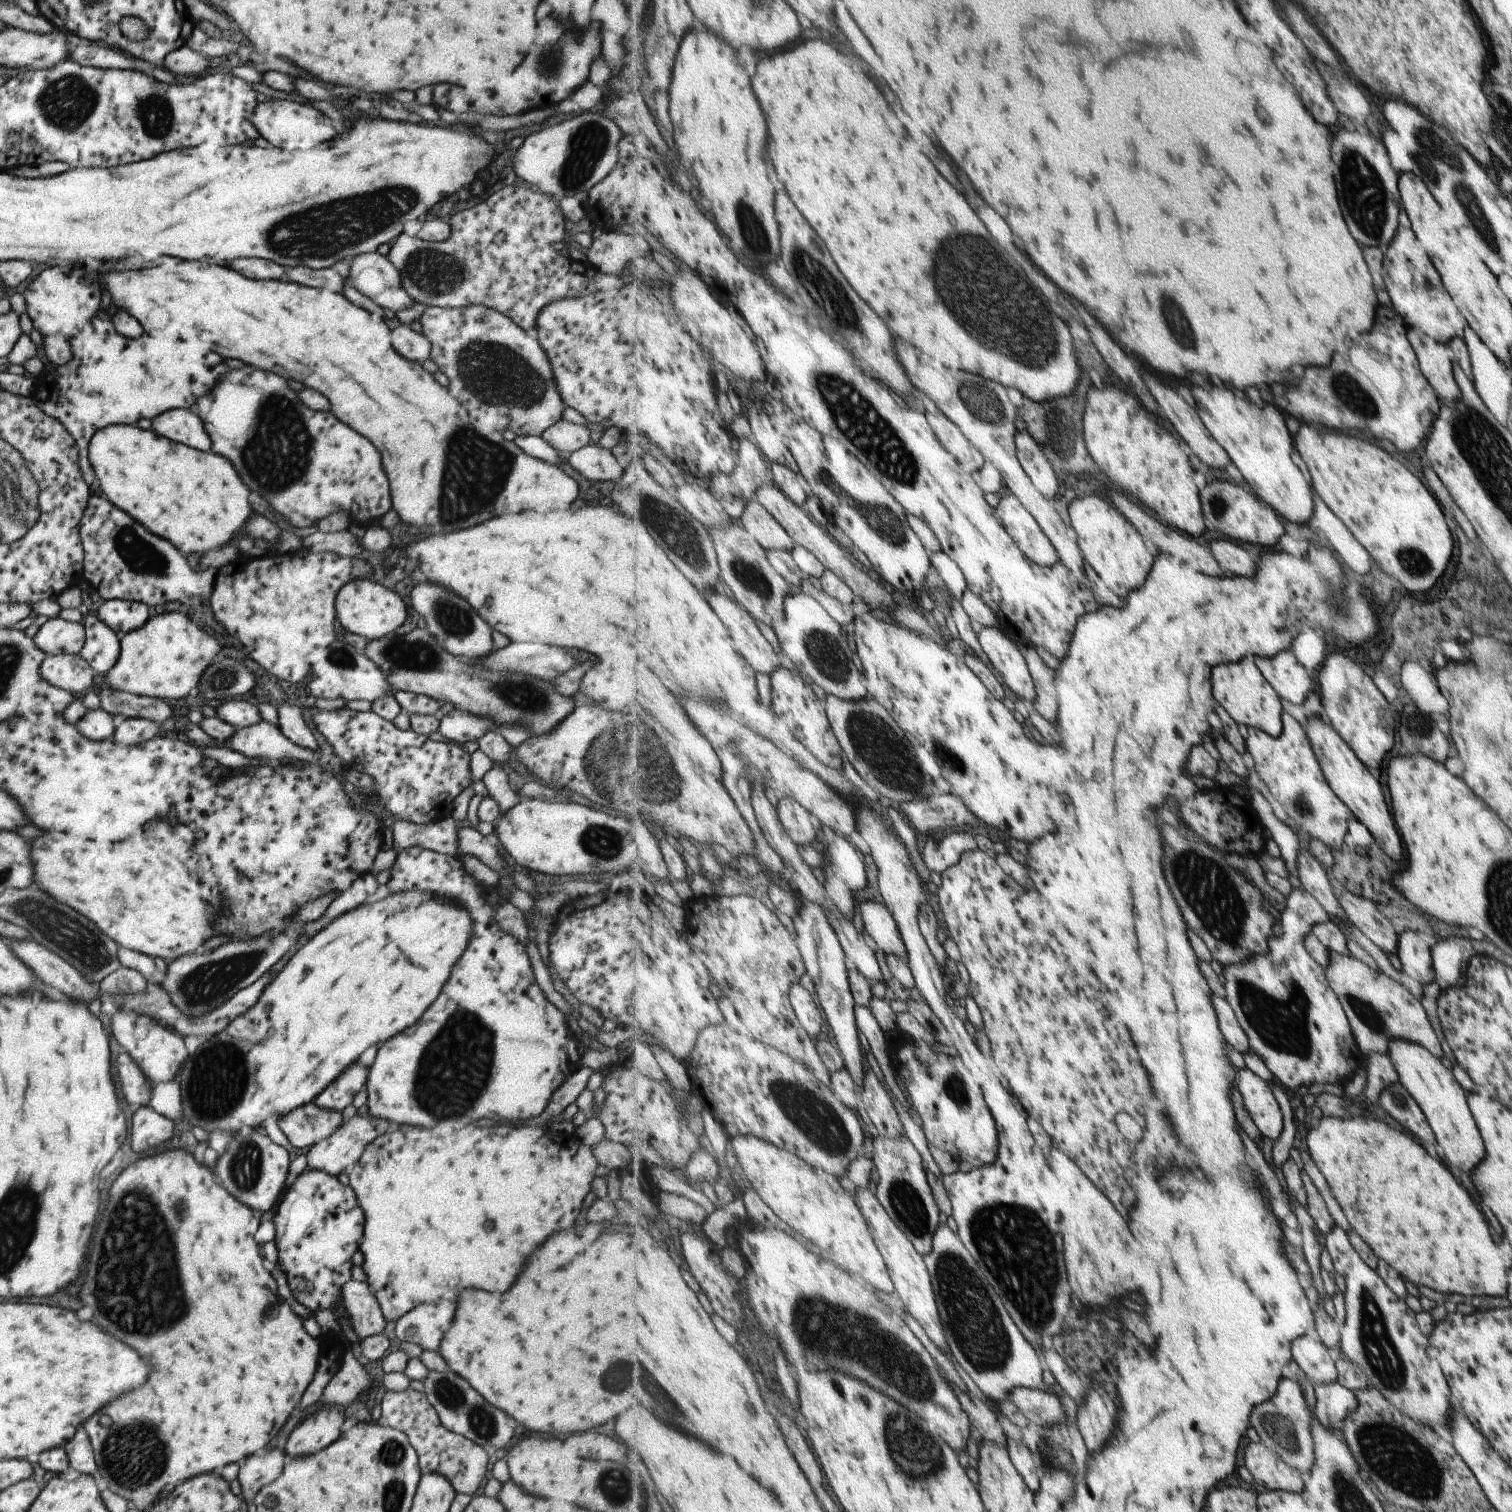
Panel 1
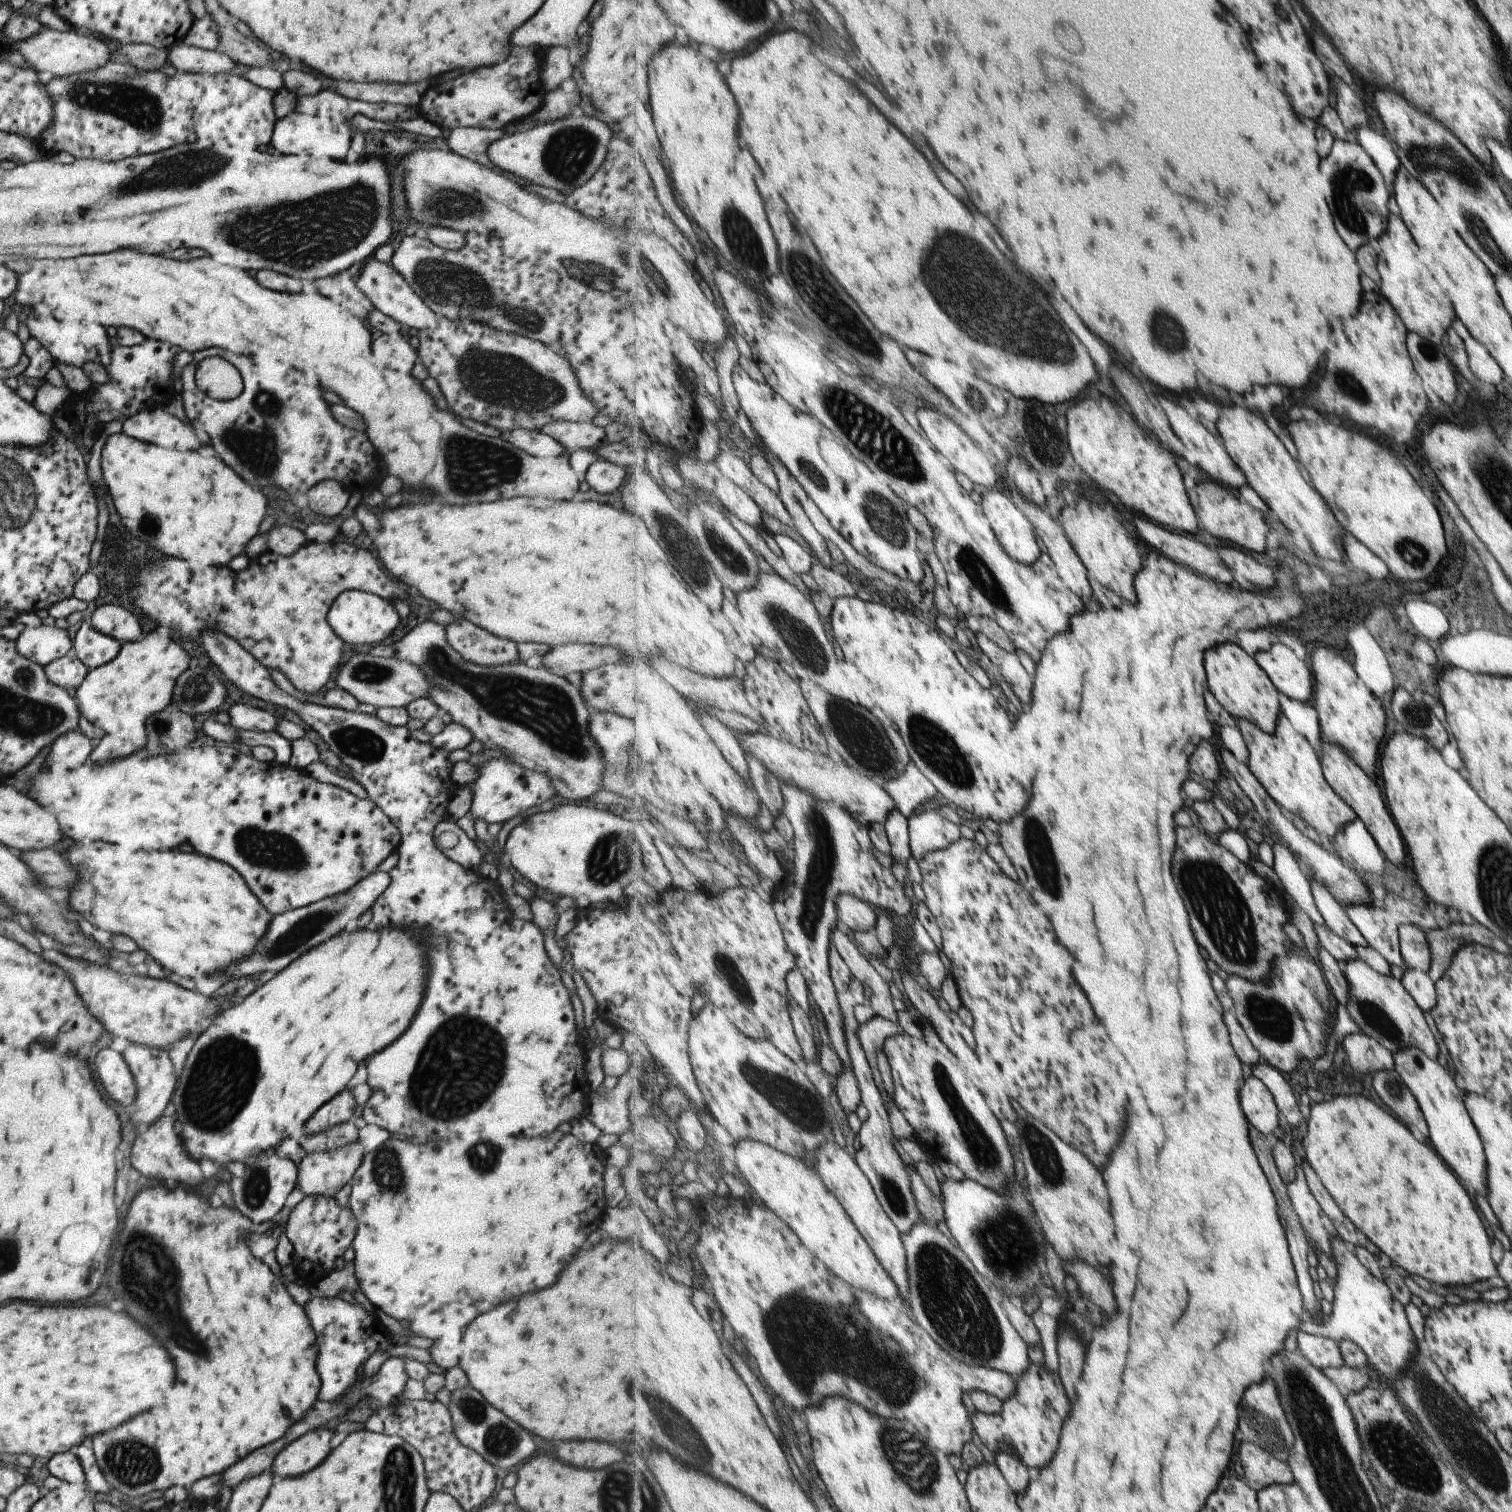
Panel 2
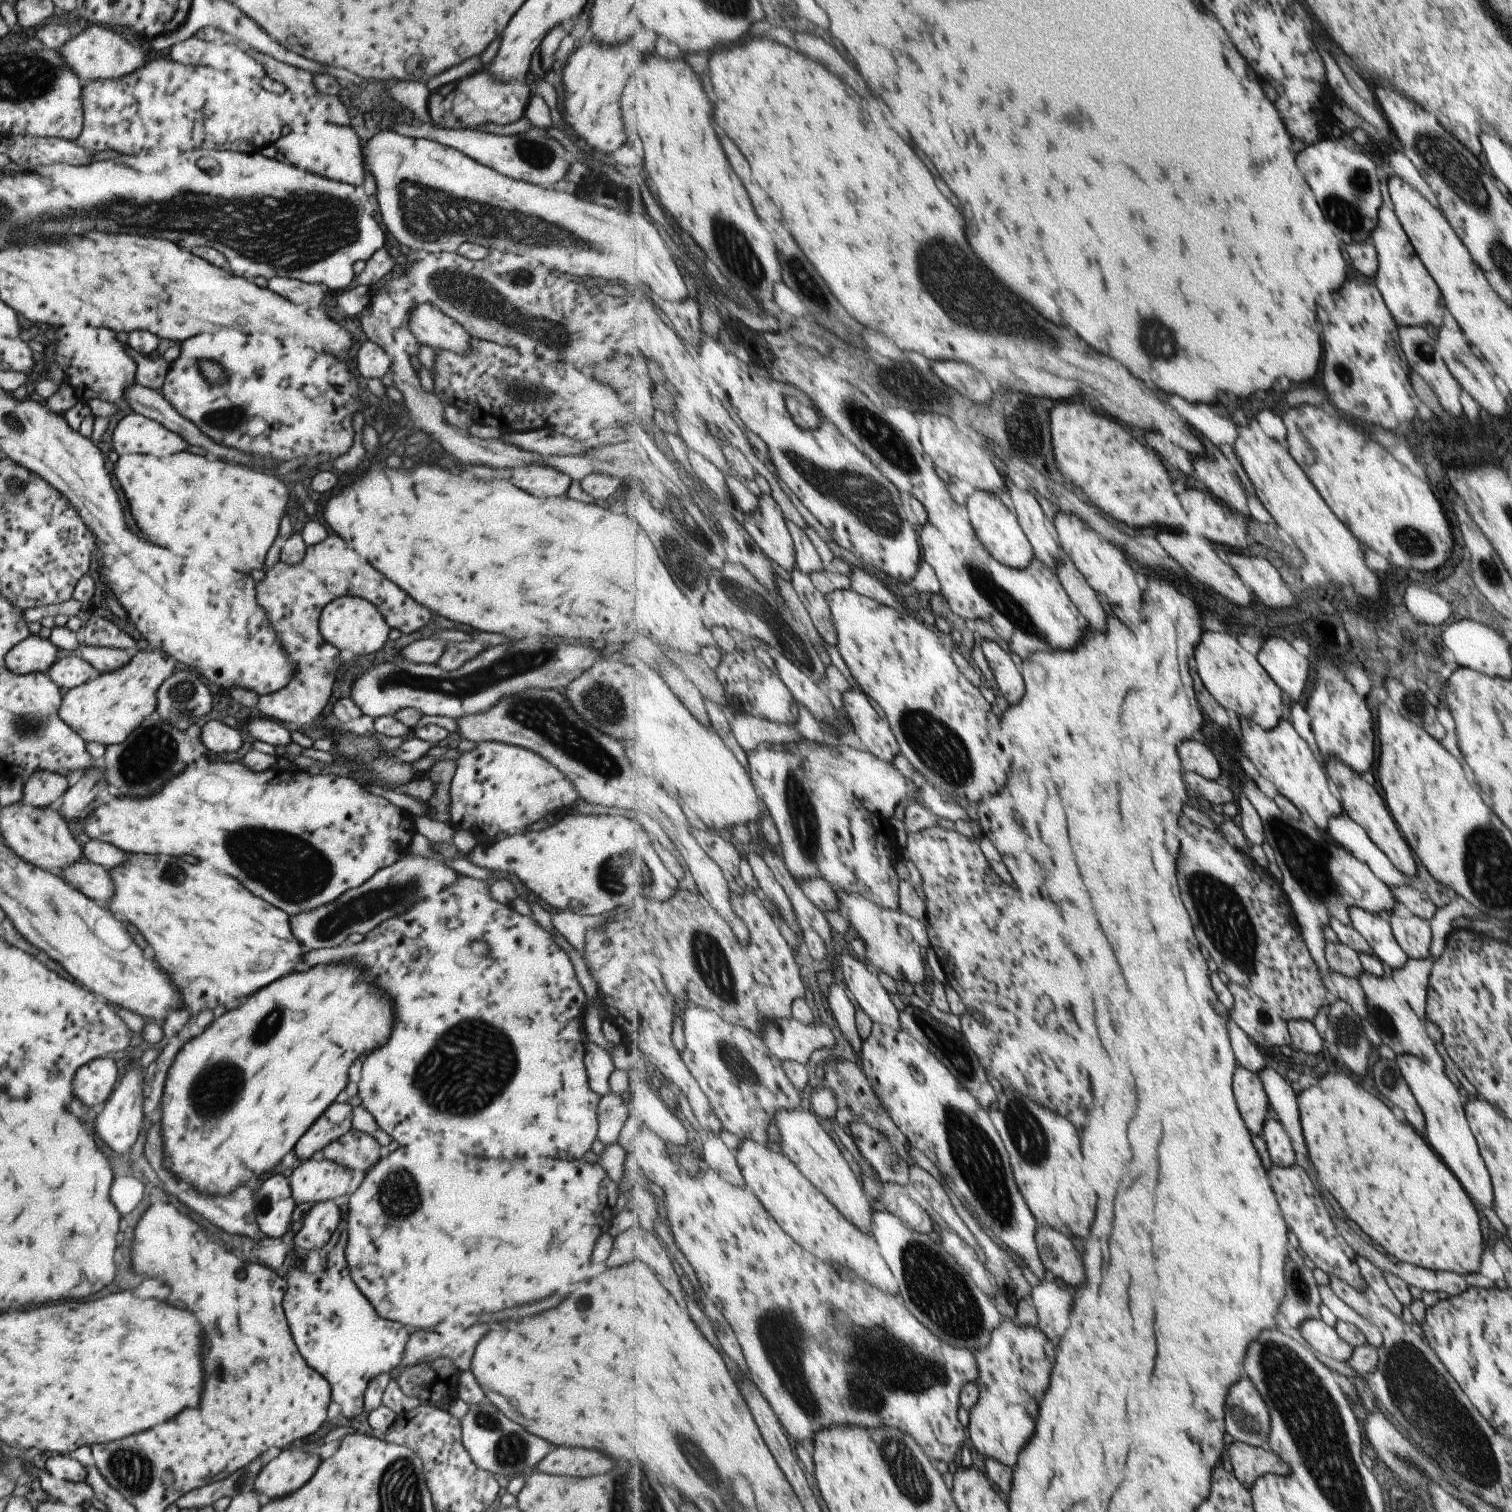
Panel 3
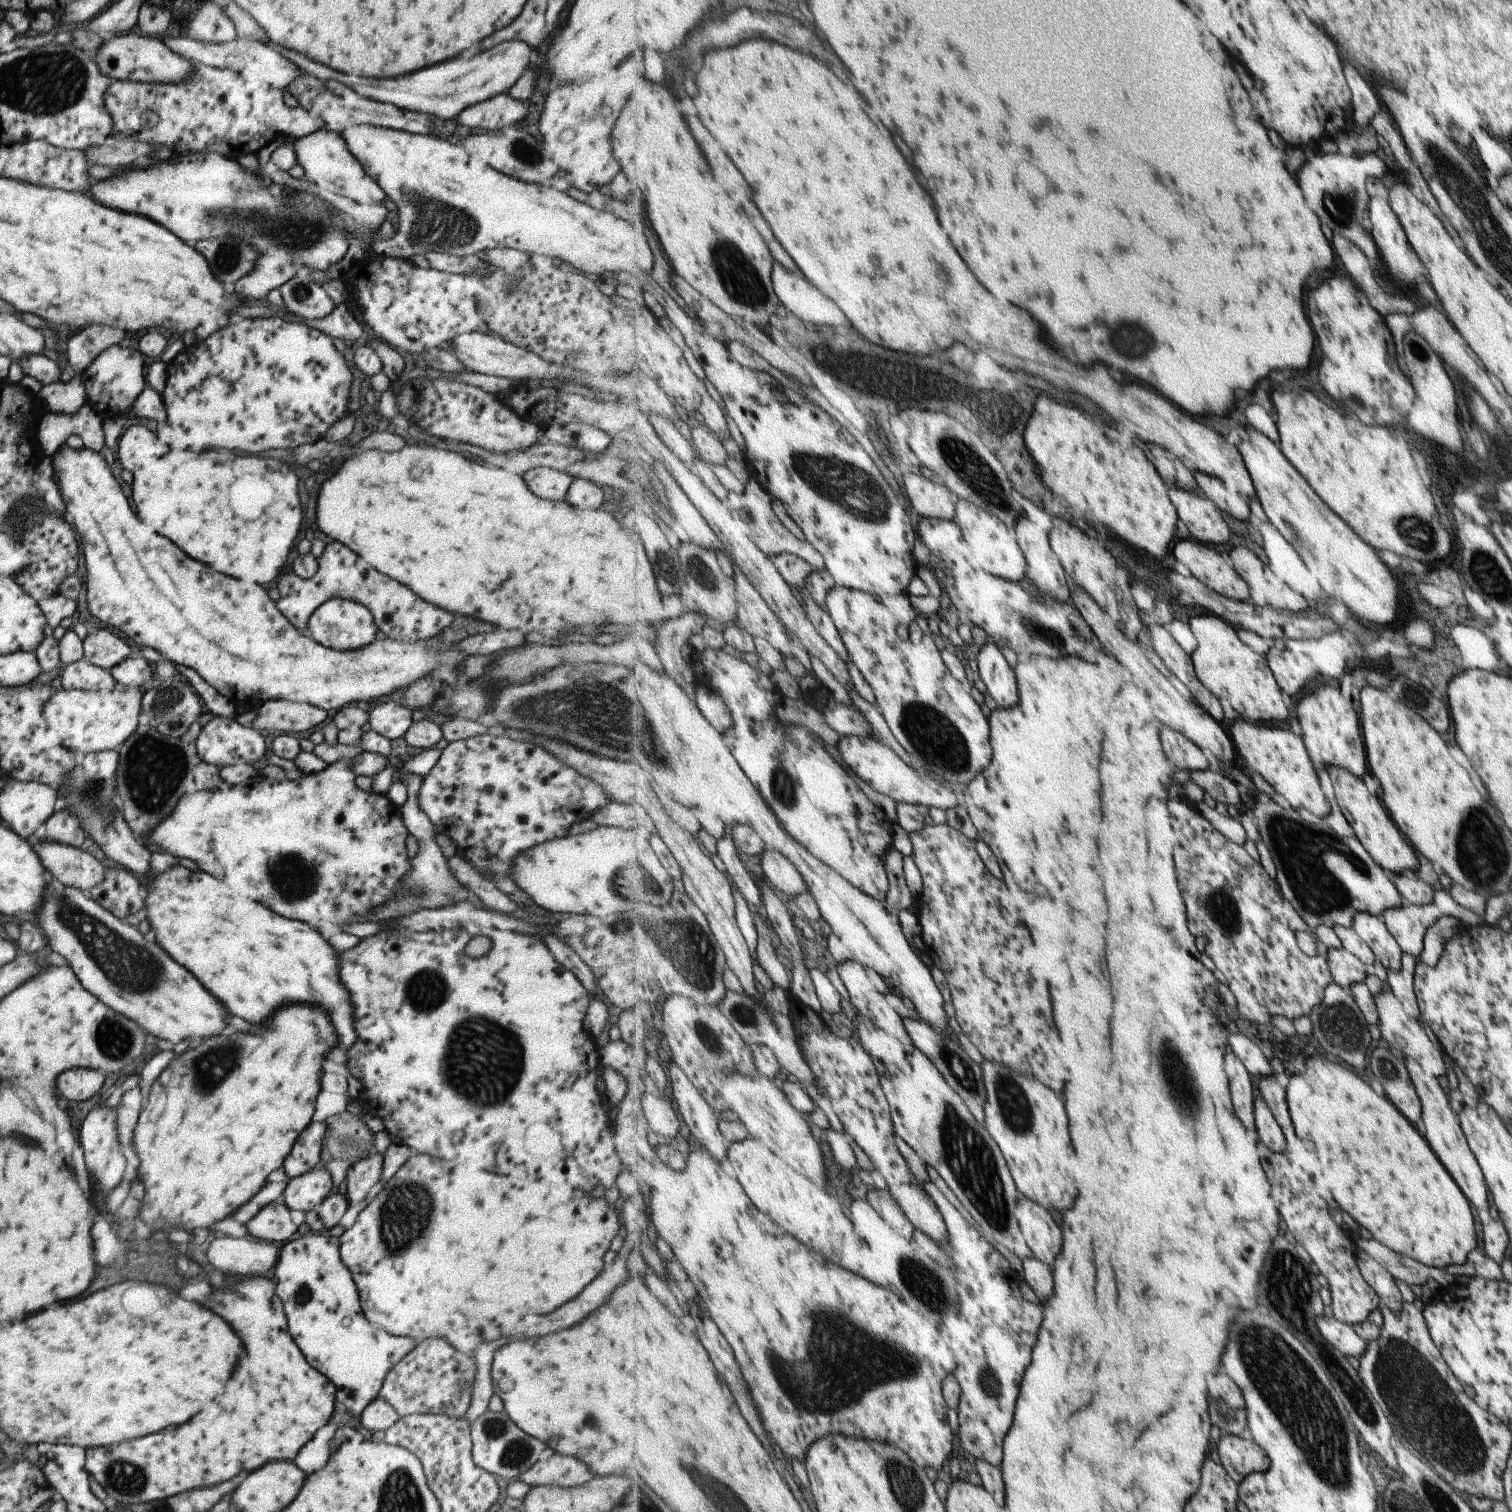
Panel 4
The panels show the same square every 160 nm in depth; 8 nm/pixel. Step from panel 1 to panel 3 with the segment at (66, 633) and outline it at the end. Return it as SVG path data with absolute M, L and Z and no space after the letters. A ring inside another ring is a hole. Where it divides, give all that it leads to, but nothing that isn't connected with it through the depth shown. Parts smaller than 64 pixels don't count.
M31 635L19 644L15 644L7 654L5 654L5 666L11 668L13 674L23 676L33 672L46 671L55 663L57 648L48 639Z

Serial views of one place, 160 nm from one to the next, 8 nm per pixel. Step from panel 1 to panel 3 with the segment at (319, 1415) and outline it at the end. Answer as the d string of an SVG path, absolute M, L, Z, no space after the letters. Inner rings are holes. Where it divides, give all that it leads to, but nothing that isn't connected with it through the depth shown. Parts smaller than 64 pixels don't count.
M311 1442L309 1450L303 1450L303 1446L287 1448L261 1468L255 1478L254 1491L261 1501L291 1494L313 1476L317 1466L319 1458L317 1454L313 1454Z

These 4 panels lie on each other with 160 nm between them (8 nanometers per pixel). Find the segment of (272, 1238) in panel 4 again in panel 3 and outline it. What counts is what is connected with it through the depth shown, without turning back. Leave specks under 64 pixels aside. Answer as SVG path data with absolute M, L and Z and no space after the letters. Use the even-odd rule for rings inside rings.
M273 1174L259 1184L255 1206L257 1227L262 1236L281 1238L290 1230L290 1216L296 1205L287 1179L281 1174Z

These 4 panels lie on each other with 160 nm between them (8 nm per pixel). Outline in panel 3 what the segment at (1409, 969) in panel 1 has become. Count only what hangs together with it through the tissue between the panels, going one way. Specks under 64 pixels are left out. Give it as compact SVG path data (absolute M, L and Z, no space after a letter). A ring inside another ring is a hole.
M1392 913L1387 915L1387 920L1394 940L1408 958L1420 960L1431 955L1430 925L1427 921L1417 916L1401 918Z

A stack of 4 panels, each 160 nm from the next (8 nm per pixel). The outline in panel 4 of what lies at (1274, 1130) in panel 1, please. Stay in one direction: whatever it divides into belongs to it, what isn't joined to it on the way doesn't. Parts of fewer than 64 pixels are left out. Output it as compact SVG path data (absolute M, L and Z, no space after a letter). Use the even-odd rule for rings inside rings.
M1233 1052L1227 1054L1227 1074L1231 1074L1231 1092L1235 1110L1239 1110L1239 1118L1249 1130L1256 1130L1255 1118L1255 1084L1249 1069L1235 1056Z

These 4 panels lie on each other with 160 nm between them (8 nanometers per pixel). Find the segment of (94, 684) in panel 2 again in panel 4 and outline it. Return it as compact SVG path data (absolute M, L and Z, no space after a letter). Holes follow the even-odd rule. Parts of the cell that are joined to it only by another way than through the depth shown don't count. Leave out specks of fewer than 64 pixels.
M114 684L110 691L86 691L62 689L53 694L43 705L43 720L57 740L75 757L116 748L135 730L141 721L140 700L143 687L128 687Z

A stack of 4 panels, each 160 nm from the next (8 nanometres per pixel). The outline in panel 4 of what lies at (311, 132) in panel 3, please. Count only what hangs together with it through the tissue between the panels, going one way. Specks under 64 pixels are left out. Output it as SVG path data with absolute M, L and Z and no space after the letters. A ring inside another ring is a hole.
M317 129L292 142L292 149L295 153L296 163L301 166L303 173L301 182L315 186L301 188L301 192L319 192L319 188L331 194L339 194L351 198L359 204L380 204L386 198L385 193L375 184L375 181L362 169L358 160L346 149L342 138L336 131Z

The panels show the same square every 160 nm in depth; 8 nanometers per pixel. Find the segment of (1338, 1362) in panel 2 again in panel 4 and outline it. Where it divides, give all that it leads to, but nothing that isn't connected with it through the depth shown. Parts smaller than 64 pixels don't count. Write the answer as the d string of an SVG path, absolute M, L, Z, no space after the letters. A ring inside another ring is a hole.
M1323 1314L1317 1316L1314 1321L1323 1341L1333 1348L1337 1348L1343 1356L1360 1357L1363 1354L1366 1342L1355 1334L1351 1326Z

